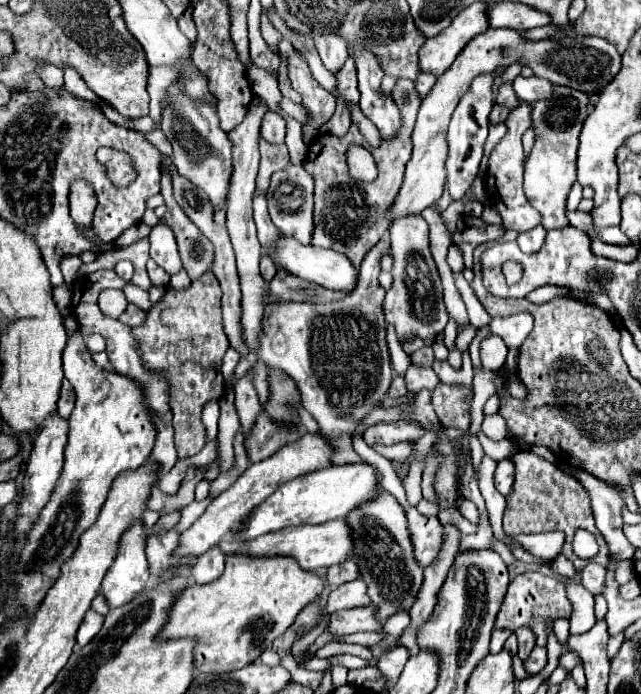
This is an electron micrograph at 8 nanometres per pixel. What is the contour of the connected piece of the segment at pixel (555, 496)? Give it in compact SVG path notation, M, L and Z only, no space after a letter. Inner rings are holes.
M529 450L515 452L511 456L511 460L515 464L515 481L513 491L506 496L506 507L502 519L503 530L507 534L539 534L539 532L561 530L561 532L565 532L565 544L563 544L561 554L573 562L577 572L581 572L589 562L597 562L603 568L611 566L613 556L611 556L601 532L595 528L595 520L591 514L591 506L587 502L585 488L573 476L565 474L557 464L551 464L551 462L531 454ZM577 528L585 528L591 534L595 534L595 538L599 542L597 558L593 558L593 560L575 558L575 554L571 550L571 540L573 540L573 534Z

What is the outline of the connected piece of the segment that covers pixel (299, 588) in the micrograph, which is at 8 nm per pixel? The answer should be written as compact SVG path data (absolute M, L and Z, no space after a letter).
M227 554L225 556L225 572L209 584L193 584L183 590L171 612L169 622L161 630L161 638L181 638L181 636L197 636L195 648L195 666L199 672L223 674L231 670L239 670L253 660L257 660L263 650L271 646L271 642L281 636L297 618L297 614L311 602L317 602L323 592L323 578L311 574L295 562L291 556L245 556L245 554Z

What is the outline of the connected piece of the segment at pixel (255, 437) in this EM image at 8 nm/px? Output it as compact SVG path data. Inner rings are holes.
M259 414L251 432L245 436L243 446L247 450L249 462L259 462L259 460L275 454L275 450L279 450L281 446L299 440L299 436L301 436L299 430L295 430L295 432L279 430L279 426L275 426L267 416Z

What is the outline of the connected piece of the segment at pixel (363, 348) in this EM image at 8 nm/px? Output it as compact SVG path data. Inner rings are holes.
M387 240L375 244L367 256L363 258L361 270L359 270L359 290L355 294L345 296L335 302L327 304L317 304L317 302L287 302L271 292L267 292L265 298L265 316L263 316L263 330L257 338L257 348L253 354L248 354L240 359L236 366L235 374L231 379L230 388L233 389L235 380L243 377L247 370L263 360L269 366L281 368L287 372L299 386L301 392L301 402L303 408L309 410L309 414L319 422L321 434L325 438L331 438L331 444L335 446L335 458L333 464L339 462L361 462L357 452L351 448L351 438L349 432L359 424L359 420L369 414L371 410L379 408L383 398L387 396L389 384L391 384L391 356L387 348L387 322L383 316L383 298L385 290L379 286L379 258L387 248Z

